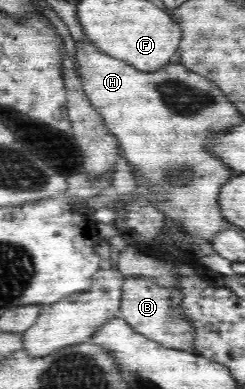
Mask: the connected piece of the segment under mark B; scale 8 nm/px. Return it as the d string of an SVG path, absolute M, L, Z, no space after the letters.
M125 276L123 279L123 282L121 283L121 298L120 298L120 317L122 317L124 320L127 321L128 325L132 327L132 330L136 331L137 333L140 333L144 335L144 337L152 340L156 340L158 344L164 345L166 348L176 348L179 350L188 350L188 352L196 353L196 349L192 349L192 341L194 339L194 333L192 333L192 325L186 324L186 321L181 321L179 319L179 313L175 311L174 303L170 301L172 299L171 293L168 293L168 289L166 289L164 286L154 283L155 279L151 277L142 277L142 276Z

